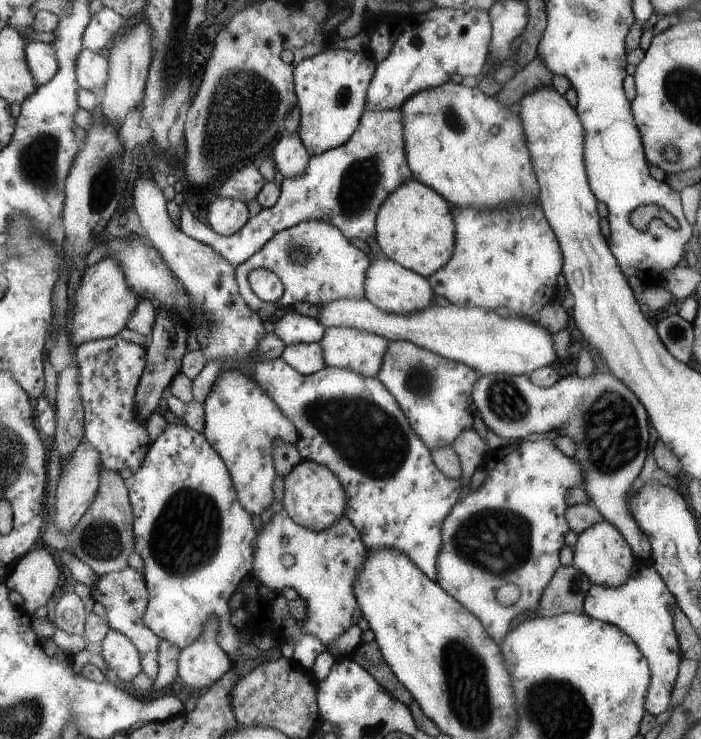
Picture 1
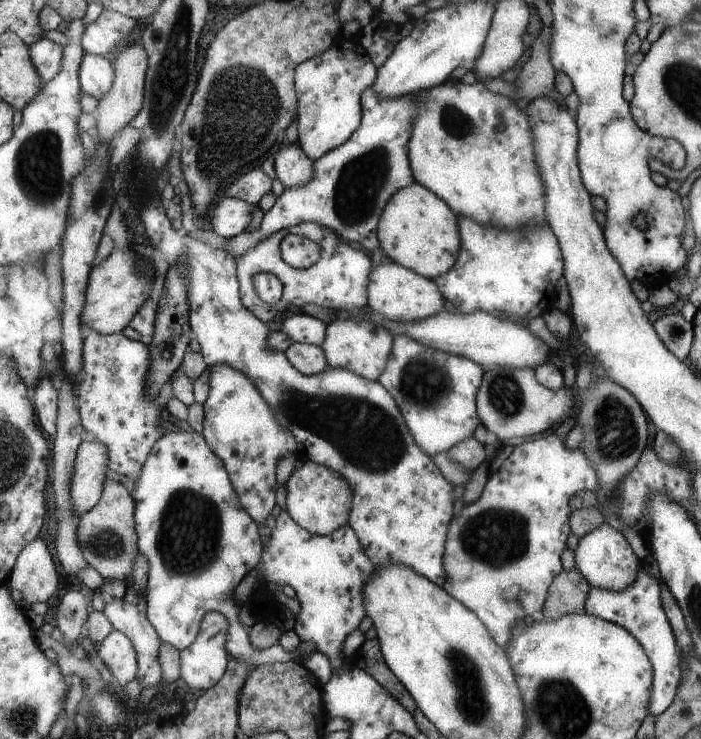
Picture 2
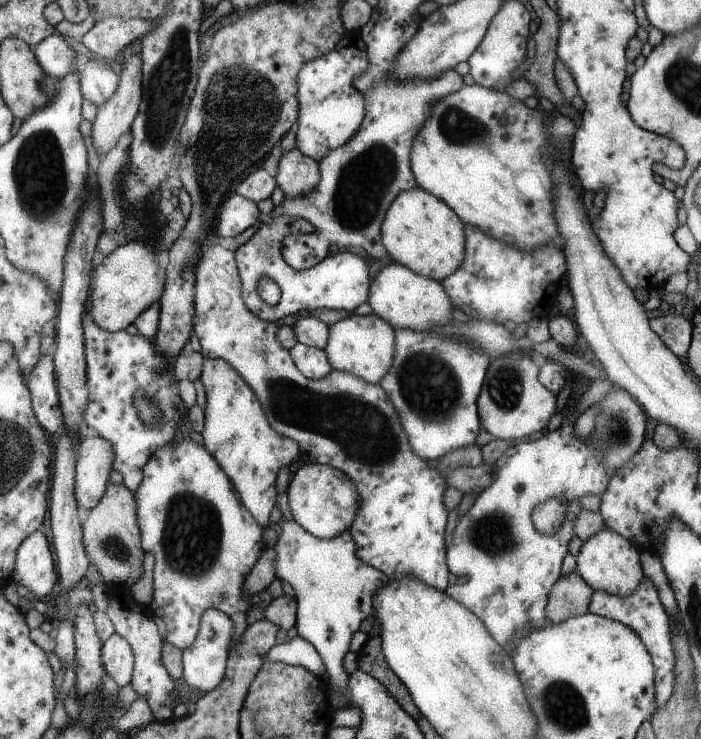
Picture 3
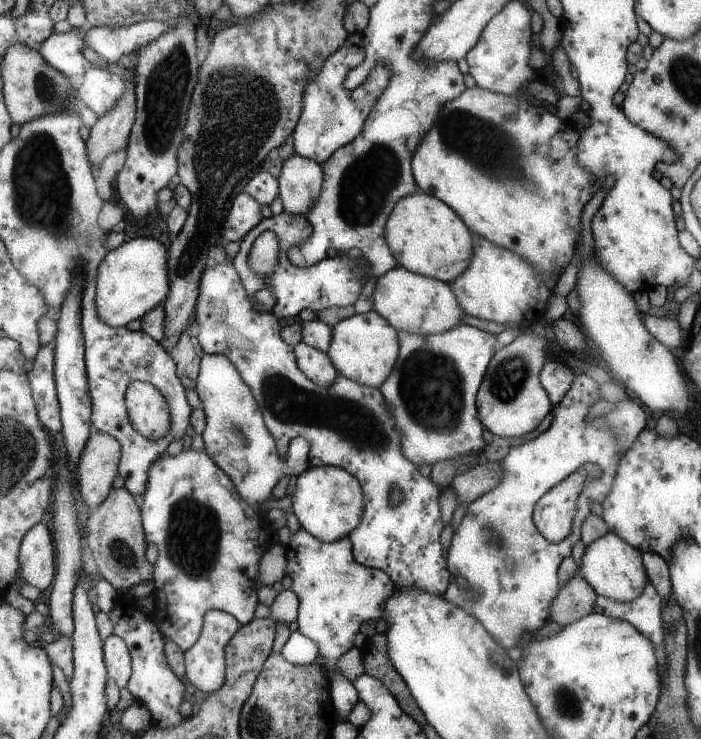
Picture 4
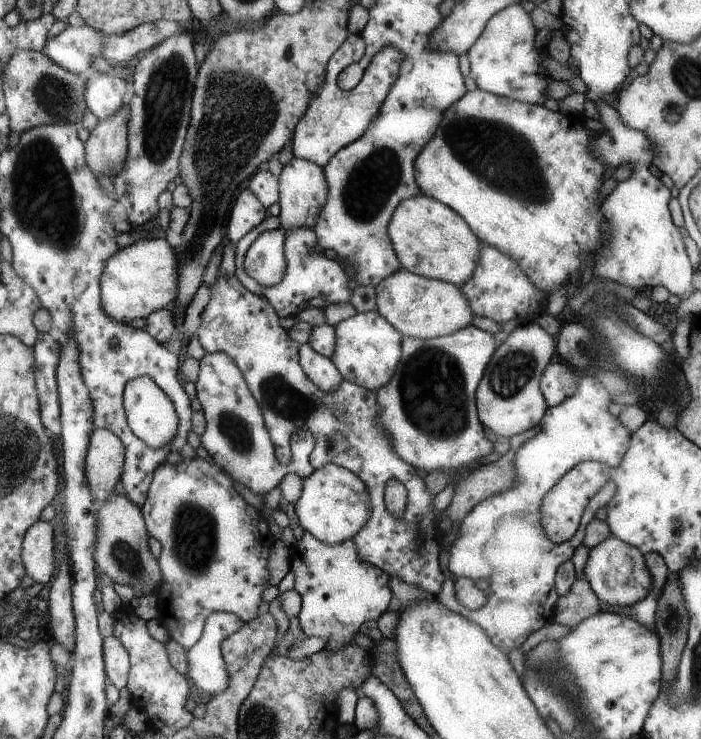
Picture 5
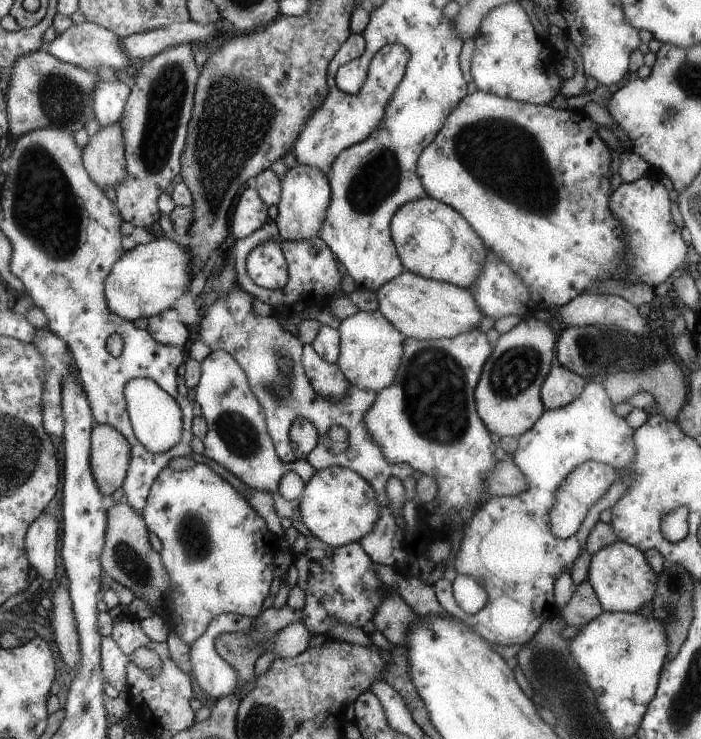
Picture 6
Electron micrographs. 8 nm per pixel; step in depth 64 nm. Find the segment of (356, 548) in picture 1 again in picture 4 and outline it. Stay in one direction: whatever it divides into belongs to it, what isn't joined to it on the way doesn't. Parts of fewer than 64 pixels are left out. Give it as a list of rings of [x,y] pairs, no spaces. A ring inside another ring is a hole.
[[[299,528],[295,534],[291,534],[289,544],[285,546],[287,552],[287,576],[293,580],[293,592],[299,596],[299,632],[313,642],[319,644],[321,658],[325,660],[325,670],[329,672],[331,680],[331,698],[333,698],[333,708],[337,710],[337,722],[345,722],[349,710],[359,702],[357,692],[353,684],[345,678],[345,674],[339,672],[339,660],[353,650],[353,640],[359,634],[359,628],[367,620],[383,620],[385,612],[385,602],[389,600],[389,594],[393,594],[393,580],[381,570],[371,570],[363,568],[357,564],[353,556],[353,540],[349,538],[339,538],[337,542],[321,542],[313,534],[309,534],[305,528]]]

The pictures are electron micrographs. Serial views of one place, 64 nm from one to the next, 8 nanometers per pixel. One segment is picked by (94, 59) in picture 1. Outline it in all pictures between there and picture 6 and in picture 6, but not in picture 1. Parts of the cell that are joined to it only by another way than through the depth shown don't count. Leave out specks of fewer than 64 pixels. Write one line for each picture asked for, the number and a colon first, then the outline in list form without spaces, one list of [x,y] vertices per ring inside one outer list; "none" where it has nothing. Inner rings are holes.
2: [[[87,52],[81,62],[81,88],[85,94],[101,102],[101,98],[111,92],[115,82],[115,66],[103,56],[95,56]]]
3: [[[91,58],[91,60],[83,60],[83,68],[81,68],[81,88],[83,88],[83,96],[85,100],[89,100],[95,106],[105,104],[107,100],[111,100],[119,88],[119,78],[121,74],[117,74],[113,68],[107,66],[107,60],[101,58]]]
4: [[[89,66],[85,82],[79,90],[79,98],[97,116],[103,116],[117,104],[123,92],[125,92],[125,78],[111,74],[107,68]]]
5: [[[91,72],[87,76],[87,88],[85,88],[85,102],[89,110],[99,118],[111,118],[119,108],[123,108],[131,98],[131,80],[127,78],[115,78],[111,72]]]
6: [[[99,78],[99,86],[95,90],[93,104],[95,104],[95,114],[97,114],[101,128],[109,128],[123,120],[131,94],[133,94],[131,80],[119,78],[117,82],[103,82]]]

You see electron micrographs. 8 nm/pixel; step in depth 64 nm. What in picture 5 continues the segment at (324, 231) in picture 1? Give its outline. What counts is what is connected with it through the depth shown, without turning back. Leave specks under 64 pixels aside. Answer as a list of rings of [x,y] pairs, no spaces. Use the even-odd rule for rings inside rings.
[[[277,216],[277,218],[267,218],[263,220],[257,228],[253,228],[247,236],[243,236],[235,246],[235,256],[237,256],[237,276],[239,280],[245,284],[245,288],[253,294],[263,294],[271,304],[273,308],[277,310],[277,314],[281,318],[297,318],[303,308],[309,310],[309,308],[321,308],[325,312],[325,308],[329,308],[331,304],[347,304],[353,290],[349,290],[349,278],[345,276],[343,272],[343,264],[341,262],[335,262],[335,260],[327,260],[325,256],[317,256],[313,254],[313,246],[317,244],[317,234],[315,234],[315,228],[293,228],[293,230],[287,230],[287,236],[285,236],[285,254],[287,254],[287,268],[285,268],[285,278],[277,284],[277,286],[261,286],[259,282],[251,280],[251,276],[247,274],[247,268],[245,268],[245,260],[247,260],[247,254],[251,250],[251,244],[255,240],[259,240],[259,236],[263,232],[275,232],[275,230],[283,230],[283,220]]]

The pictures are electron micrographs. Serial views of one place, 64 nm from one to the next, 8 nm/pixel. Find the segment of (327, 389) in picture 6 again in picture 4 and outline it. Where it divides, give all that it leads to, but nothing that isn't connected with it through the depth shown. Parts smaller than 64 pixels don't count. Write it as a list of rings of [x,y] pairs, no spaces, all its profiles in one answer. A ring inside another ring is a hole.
[[[301,342],[295,346],[295,354],[297,354],[299,368],[313,382],[317,382],[321,386],[329,386],[331,382],[337,382],[337,370],[333,368],[333,362],[329,360],[327,352],[315,350],[315,348],[307,346],[305,342]]]

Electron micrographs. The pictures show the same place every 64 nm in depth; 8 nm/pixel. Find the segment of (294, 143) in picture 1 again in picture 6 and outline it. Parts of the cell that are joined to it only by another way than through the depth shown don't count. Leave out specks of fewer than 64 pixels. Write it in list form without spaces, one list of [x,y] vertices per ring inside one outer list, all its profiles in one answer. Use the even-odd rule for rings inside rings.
[[[301,166],[289,170],[287,176],[283,178],[283,200],[279,206],[279,230],[281,238],[285,242],[297,242],[305,238],[321,238],[321,226],[325,226],[325,214],[327,214],[327,202],[331,202],[331,188],[327,182],[327,174],[311,168],[311,166]]]

